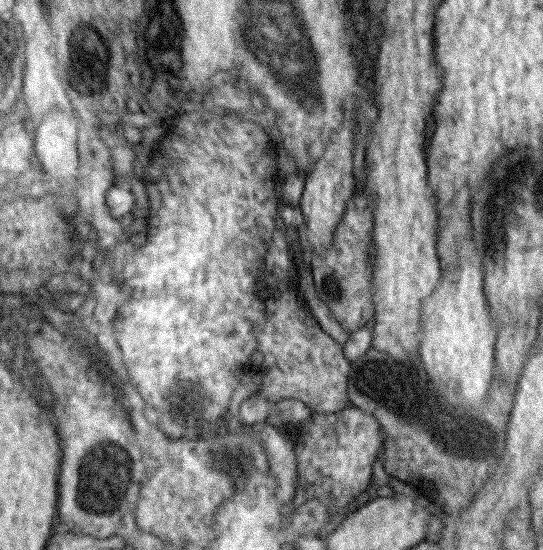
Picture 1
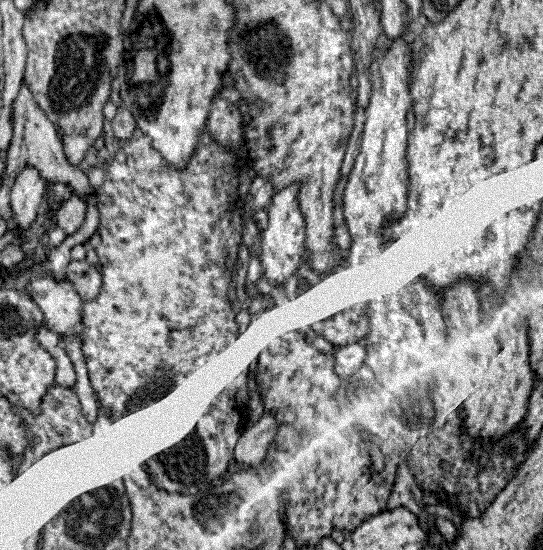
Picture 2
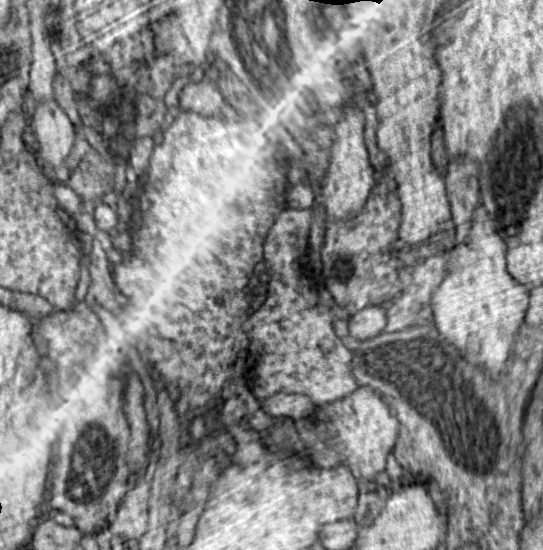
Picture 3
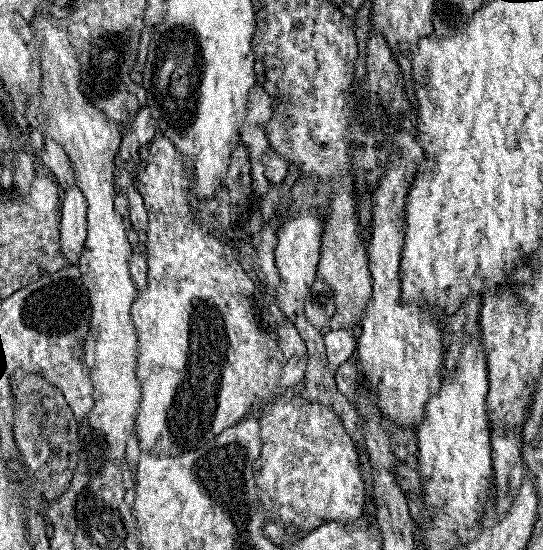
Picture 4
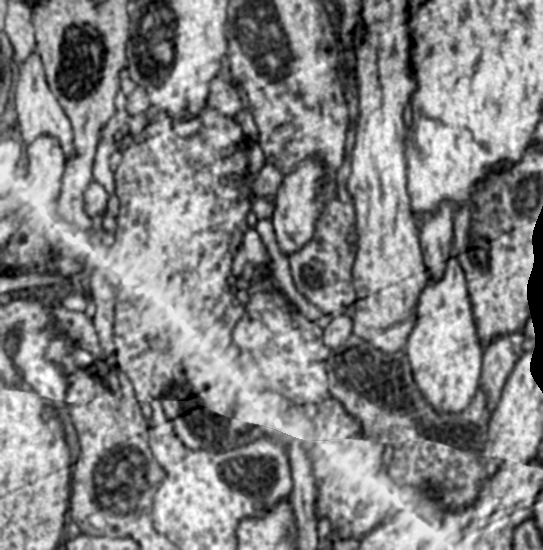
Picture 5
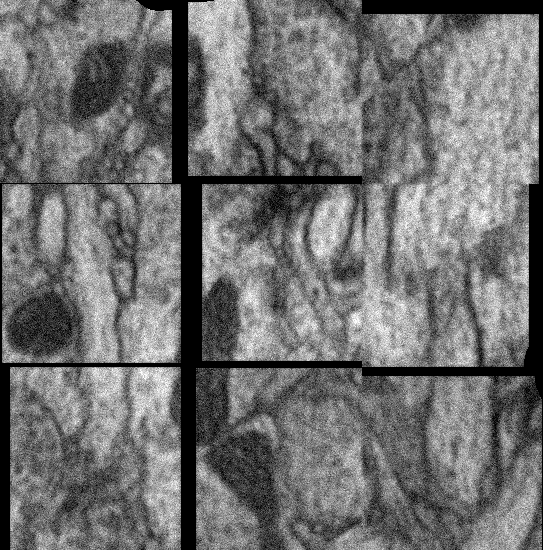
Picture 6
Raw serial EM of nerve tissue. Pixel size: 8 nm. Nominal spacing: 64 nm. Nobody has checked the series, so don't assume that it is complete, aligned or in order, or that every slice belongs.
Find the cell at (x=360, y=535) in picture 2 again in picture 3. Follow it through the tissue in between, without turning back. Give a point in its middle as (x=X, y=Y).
(x=417, y=521)

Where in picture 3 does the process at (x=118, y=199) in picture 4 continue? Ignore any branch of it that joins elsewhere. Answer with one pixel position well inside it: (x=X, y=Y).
(x=105, y=219)

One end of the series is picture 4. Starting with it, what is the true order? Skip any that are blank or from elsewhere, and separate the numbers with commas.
4, 6, 2, 5, 1, 3

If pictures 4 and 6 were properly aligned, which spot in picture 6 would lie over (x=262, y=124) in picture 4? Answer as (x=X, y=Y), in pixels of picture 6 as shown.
(x=268, y=128)

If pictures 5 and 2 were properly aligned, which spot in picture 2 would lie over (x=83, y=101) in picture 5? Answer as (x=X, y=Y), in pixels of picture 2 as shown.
(x=72, y=113)

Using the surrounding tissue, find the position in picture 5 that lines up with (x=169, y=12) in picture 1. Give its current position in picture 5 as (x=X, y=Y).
(x=161, y=4)

